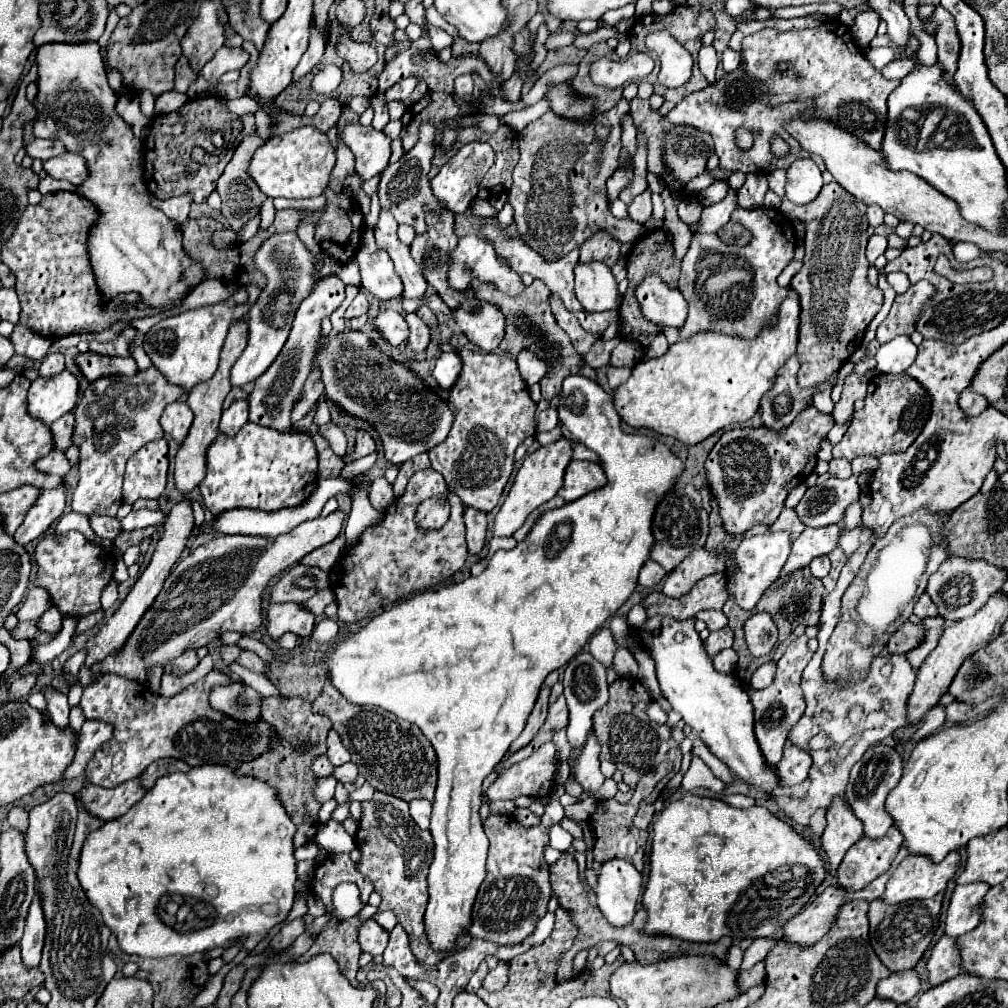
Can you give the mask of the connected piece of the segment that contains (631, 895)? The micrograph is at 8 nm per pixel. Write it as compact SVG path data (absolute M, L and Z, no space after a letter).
M613 859L603 863L597 885L597 907L611 925L625 927L633 923L641 893L643 875L629 861Z

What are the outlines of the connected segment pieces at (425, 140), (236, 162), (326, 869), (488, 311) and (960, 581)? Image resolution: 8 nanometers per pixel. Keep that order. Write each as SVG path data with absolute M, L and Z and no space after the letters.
M431 125L421 127L421 139L417 145L407 151L397 163L389 165L381 173L381 183L379 183L379 201L381 209L389 211L397 223L411 225L419 235L427 231L427 221L425 221L425 207L429 207L435 213L445 213L445 205L433 195L431 191L431 181L429 181L429 169L431 169L431 159L433 159L433 147L429 145L433 141L435 129Z
M257 131L245 135L243 141L239 143L239 147L235 149L231 163L227 163L223 175L221 175L219 181L217 181L217 193L219 193L221 199L223 199L221 213L225 215L225 219L229 221L229 225L231 225L233 231L241 229L251 217L255 217L255 213L261 209L261 205L263 205L263 201L265 201L265 197L267 197L261 189L257 189L257 183L253 181L253 177L251 177L249 171L247 171L247 169L249 169L251 155L253 155L263 143L265 143L265 139L261 139L261 137L257 135Z
M335 853L335 855L327 855L315 871L315 877L311 881L311 891L321 897L321 901L325 903L327 911L333 913L333 903L331 903L331 895L333 889L339 883L351 881L359 887L361 891L361 901L367 903L369 895L373 893L373 885L369 883L369 879L365 879L361 873L357 873L355 863L351 861L349 853Z
M465 295L461 305L453 309L453 319L465 337L483 351L495 351L505 335L503 311L493 303L481 301L477 295Z
M949 555L941 563L941 567L929 577L927 593L937 605L943 619L957 621L957 619L965 619L973 615L973 611L977 611L985 603L985 599L989 599L989 595L999 591L1005 581L1007 581L1007 573L985 559Z

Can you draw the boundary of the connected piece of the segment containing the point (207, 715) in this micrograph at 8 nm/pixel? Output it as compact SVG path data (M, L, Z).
M211 669L205 677L173 697L153 695L144 684L133 685L127 679L117 679L117 675L105 675L87 685L81 697L85 717L105 719L115 727L113 739L97 749L85 769L89 783L117 787L123 781L141 775L153 761L163 757L175 757L193 767L225 765L237 769L241 763L253 761L269 749L275 749L281 739L265 719L245 723L231 719L209 705L211 687L223 683L231 683L229 675L219 669Z

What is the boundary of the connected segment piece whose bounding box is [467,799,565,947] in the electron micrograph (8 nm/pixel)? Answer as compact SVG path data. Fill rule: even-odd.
M551 799L543 821L537 827L523 827L511 815L489 815L489 819L483 823L491 845L487 877L479 887L471 913L471 925L467 927L471 937L511 947L533 935L539 919L547 915L547 903L553 893L549 881L549 865L543 857L545 847L549 845L547 827L551 823L559 823L565 817L563 813L565 811L559 799Z

